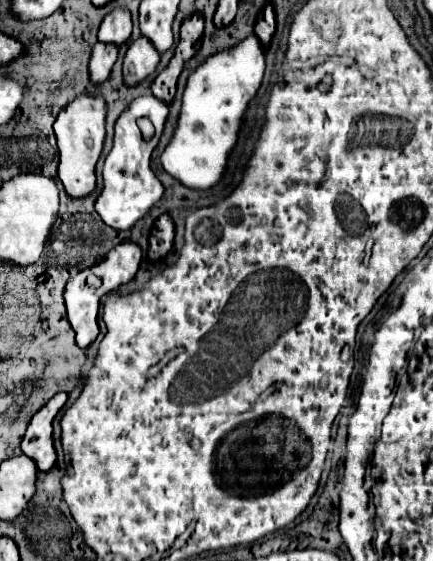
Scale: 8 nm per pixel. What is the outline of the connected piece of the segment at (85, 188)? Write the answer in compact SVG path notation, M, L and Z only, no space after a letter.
M85 95L75 99L57 115L53 129L59 145L59 179L67 195L73 199L91 195L97 187L95 165L105 139L105 101L95 97L85 97Z

